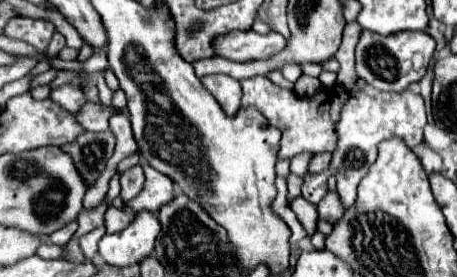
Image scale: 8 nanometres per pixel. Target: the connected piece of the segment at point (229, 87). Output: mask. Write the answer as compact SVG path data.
M208 75L202 79L202 85L220 101L220 107L226 115L234 117L240 109L240 83L228 75Z

